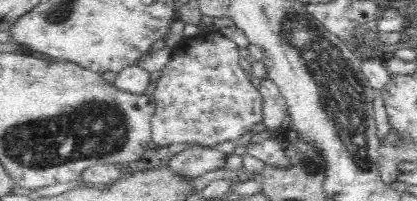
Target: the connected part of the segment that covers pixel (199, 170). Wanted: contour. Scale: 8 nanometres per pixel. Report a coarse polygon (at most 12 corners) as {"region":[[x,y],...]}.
{"region":[[215,147],[185,149],[173,156],[172,174],[186,180],[225,168],[243,169],[243,156]]}

